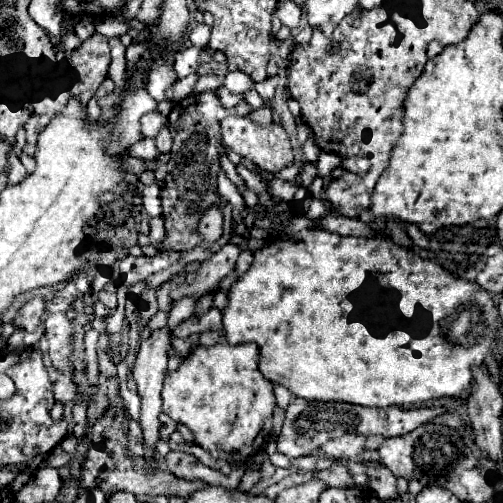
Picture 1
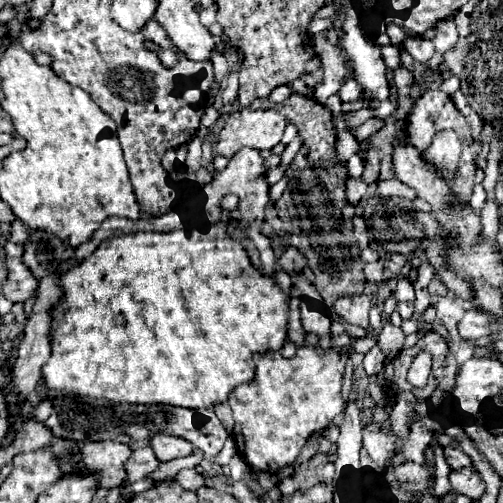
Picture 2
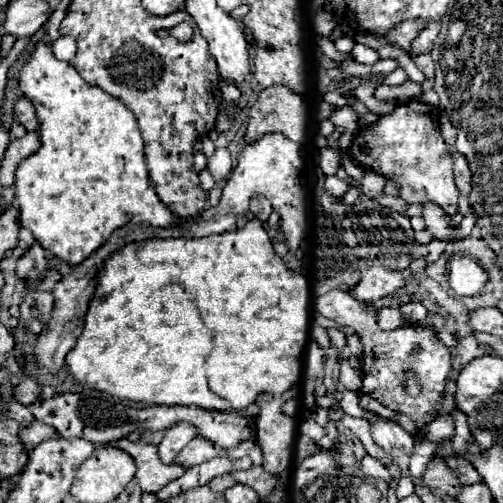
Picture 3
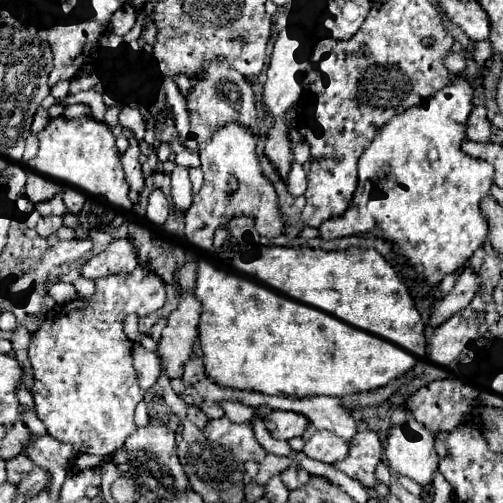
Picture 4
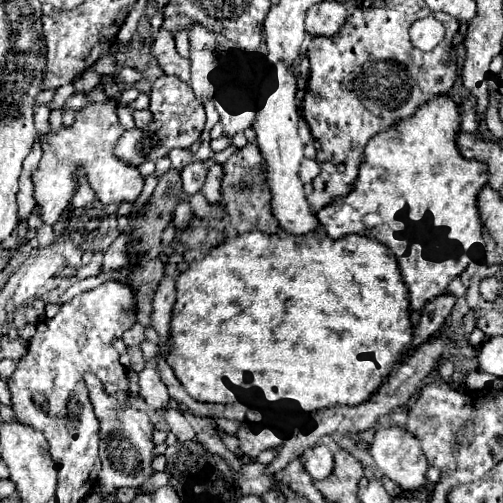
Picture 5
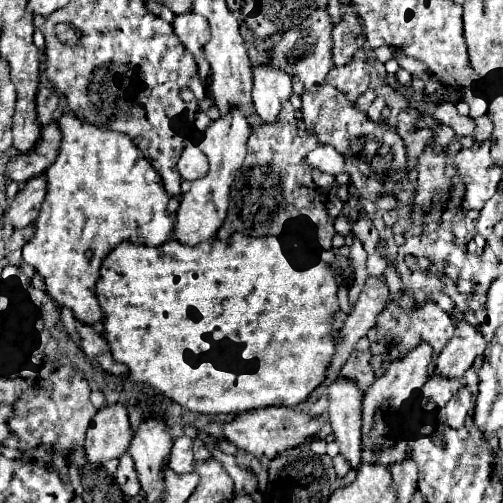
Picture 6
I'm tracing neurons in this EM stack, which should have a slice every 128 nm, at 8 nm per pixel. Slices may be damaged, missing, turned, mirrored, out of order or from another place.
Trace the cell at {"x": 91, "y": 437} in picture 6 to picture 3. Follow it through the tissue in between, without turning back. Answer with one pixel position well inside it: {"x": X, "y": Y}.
{"x": 109, "y": 469}

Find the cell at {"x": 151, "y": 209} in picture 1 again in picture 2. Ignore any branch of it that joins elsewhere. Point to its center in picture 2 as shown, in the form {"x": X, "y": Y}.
{"x": 355, "y": 189}

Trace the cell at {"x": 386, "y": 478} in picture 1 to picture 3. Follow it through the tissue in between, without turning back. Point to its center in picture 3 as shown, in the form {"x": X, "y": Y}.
{"x": 176, "y": 437}

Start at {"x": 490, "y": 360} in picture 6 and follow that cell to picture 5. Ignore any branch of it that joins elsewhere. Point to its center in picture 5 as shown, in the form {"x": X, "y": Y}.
{"x": 22, "y": 447}

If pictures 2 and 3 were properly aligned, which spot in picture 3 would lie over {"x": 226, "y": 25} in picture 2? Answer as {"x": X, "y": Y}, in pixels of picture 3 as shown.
{"x": 243, "y": 15}

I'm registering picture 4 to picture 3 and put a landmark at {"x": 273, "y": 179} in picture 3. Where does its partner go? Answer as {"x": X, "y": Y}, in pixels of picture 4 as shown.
{"x": 238, "y": 196}

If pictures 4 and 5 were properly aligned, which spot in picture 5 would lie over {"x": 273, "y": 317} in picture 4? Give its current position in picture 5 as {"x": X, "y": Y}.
{"x": 260, "y": 329}

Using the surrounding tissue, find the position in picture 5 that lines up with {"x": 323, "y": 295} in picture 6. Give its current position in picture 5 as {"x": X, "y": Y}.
{"x": 170, "y": 302}

